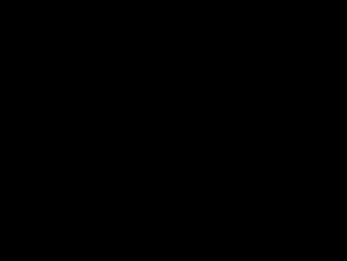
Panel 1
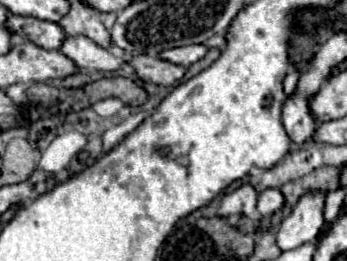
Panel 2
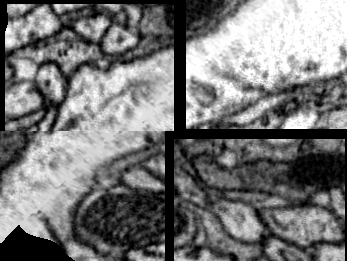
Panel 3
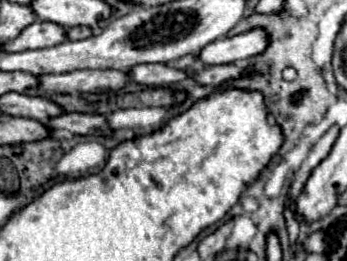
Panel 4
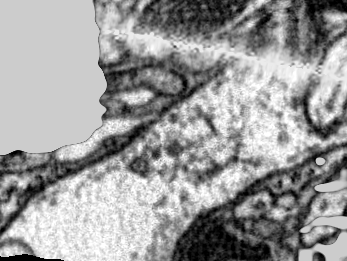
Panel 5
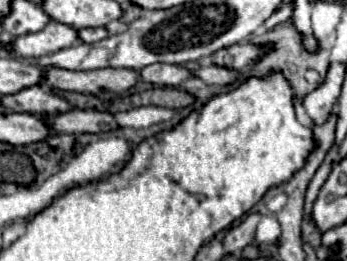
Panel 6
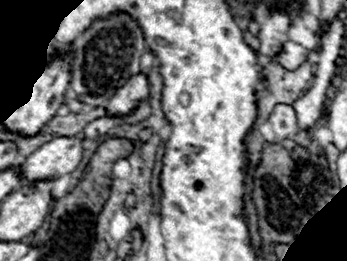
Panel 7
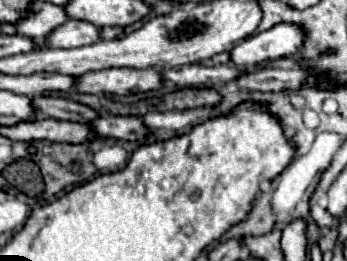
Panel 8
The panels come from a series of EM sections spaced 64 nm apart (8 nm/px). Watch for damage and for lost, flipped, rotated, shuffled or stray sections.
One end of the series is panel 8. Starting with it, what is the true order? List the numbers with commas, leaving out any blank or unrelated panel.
8, 4, 6, 5, 2, 3, 7

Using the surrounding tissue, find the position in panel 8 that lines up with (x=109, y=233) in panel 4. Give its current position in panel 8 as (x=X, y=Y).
(x=129, y=233)

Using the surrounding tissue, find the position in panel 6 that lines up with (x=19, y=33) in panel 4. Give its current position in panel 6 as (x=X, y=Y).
(x=42, y=32)

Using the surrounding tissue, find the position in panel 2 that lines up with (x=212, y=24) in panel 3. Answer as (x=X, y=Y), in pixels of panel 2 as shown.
(x=168, y=229)

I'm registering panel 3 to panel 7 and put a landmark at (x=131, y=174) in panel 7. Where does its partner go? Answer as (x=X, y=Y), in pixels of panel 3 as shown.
(x=230, y=150)

